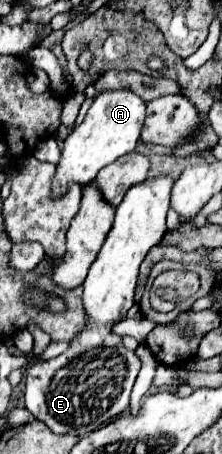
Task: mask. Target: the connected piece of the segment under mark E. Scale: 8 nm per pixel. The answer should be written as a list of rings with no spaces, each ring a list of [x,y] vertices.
[[[157,175],[135,183],[125,193],[117,207],[115,223],[83,283],[83,305],[89,317],[87,327],[71,341],[71,347],[63,355],[49,361],[33,361],[27,369],[25,407],[39,421],[47,423],[53,433],[83,437],[129,409],[129,395],[141,361],[135,351],[121,345],[121,337],[113,335],[111,327],[133,305],[139,265],[167,231],[165,215],[169,211],[171,187],[171,175]]]

